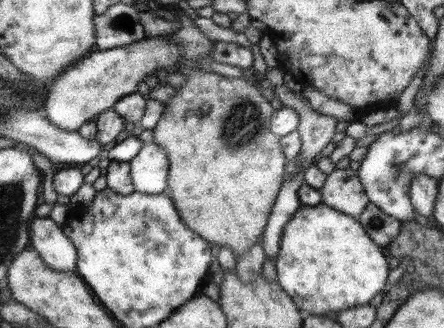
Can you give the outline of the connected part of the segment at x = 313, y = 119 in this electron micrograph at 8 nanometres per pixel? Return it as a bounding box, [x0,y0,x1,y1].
[287,100,337,178]

